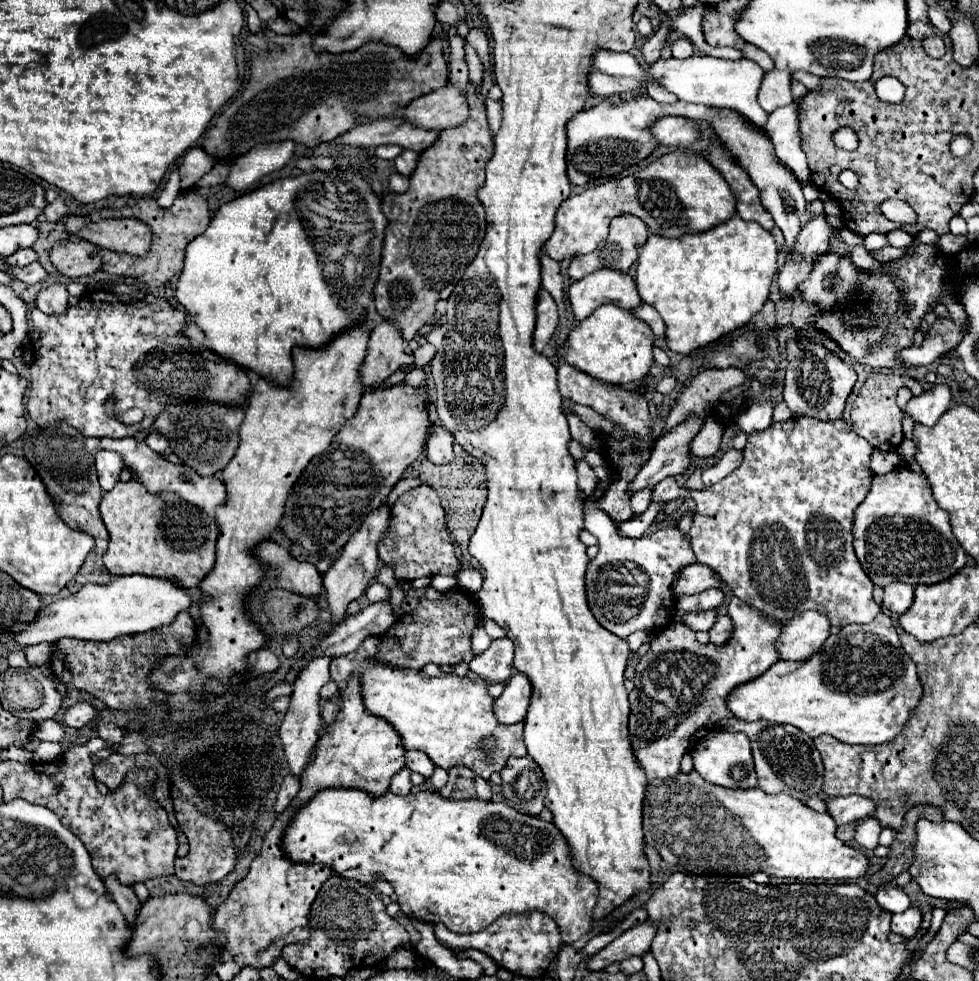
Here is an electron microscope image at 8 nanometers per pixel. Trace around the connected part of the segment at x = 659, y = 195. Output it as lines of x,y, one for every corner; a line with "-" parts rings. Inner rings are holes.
674,150
674,152
668,152
662,158
650,162
644,170
640,170
636,174
608,180
602,186
592,186
592,188
584,190
582,194
564,200
556,214
556,230
554,230
552,238
546,242
544,252
556,262
570,258
570,256
594,252
596,246
608,238
610,220
614,216
622,216
622,214
634,214
634,216
642,218
652,234
658,234
664,238
680,238
684,234
706,232
706,230
722,224
724,220
730,220
736,214
736,198
734,198
730,186
726,184
724,176
720,176
720,172
716,172
716,168
712,168
712,164
708,164
708,160
704,160
702,154
688,154
684,150

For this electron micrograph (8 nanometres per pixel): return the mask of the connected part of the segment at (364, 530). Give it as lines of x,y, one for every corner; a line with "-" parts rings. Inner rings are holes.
382,504
372,514
368,514
368,518
360,526
360,530
344,546
342,554
338,556
338,560
322,576
322,586
326,590
326,602
328,602
328,610
332,614
332,624
340,624
340,622
346,620
346,608
348,608
348,604
352,600
358,600
364,594
366,586
374,580
376,570
378,570
378,552
376,552
376,546
378,546
380,538
384,536
386,528
388,528
388,520
390,520
390,508
386,504

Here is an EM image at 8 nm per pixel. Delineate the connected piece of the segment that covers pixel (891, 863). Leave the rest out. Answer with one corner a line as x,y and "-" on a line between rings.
916,806
912,808
906,816
904,816
904,824
900,828
900,832
894,838
894,844
890,846
890,856
886,860
886,866
874,874
870,878
870,882
874,886
878,884
886,884
890,882
896,874
904,872
910,868
912,860
914,860
914,840
916,840
916,822
920,818
926,818
930,822
940,822
942,814
936,812
936,808
932,806

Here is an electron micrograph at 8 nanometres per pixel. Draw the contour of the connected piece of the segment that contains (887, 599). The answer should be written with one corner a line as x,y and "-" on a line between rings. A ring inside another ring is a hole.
892,582
884,588
884,602
882,604
890,612
904,614
910,608
912,598
914,598
914,586
908,586
904,582

